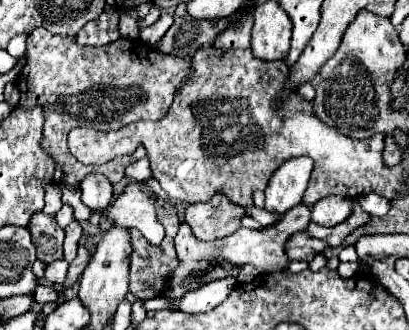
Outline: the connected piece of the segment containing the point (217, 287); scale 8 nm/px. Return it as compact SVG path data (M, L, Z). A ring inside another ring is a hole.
M227 276L227 278L221 278L221 280L213 280L213 282L197 288L197 290L191 290L181 298L159 296L159 298L153 298L153 300L145 300L143 308L155 310L155 312L177 308L177 310L183 310L185 314L201 314L201 312L207 312L207 310L219 306L223 302L223 298L227 298L229 292L237 284L239 284L237 278Z

